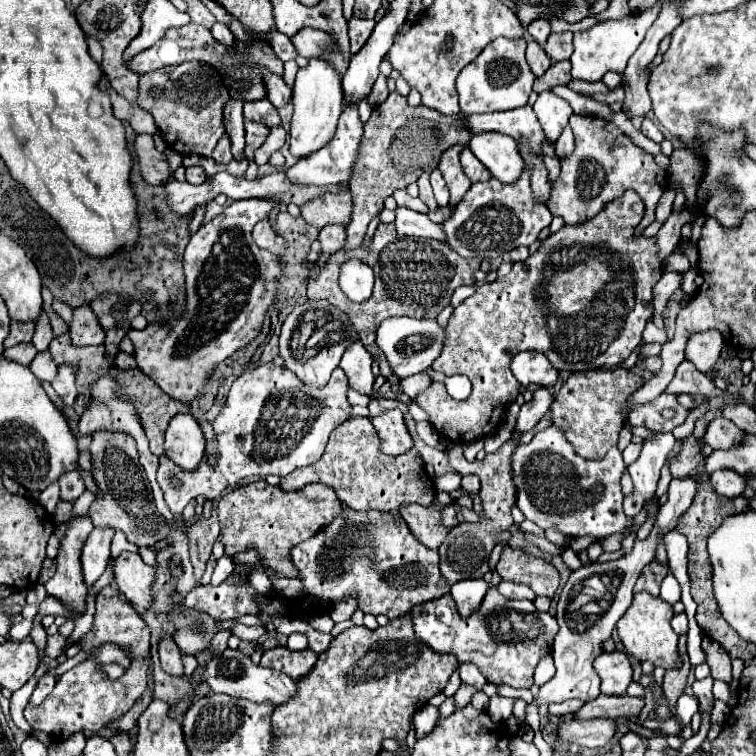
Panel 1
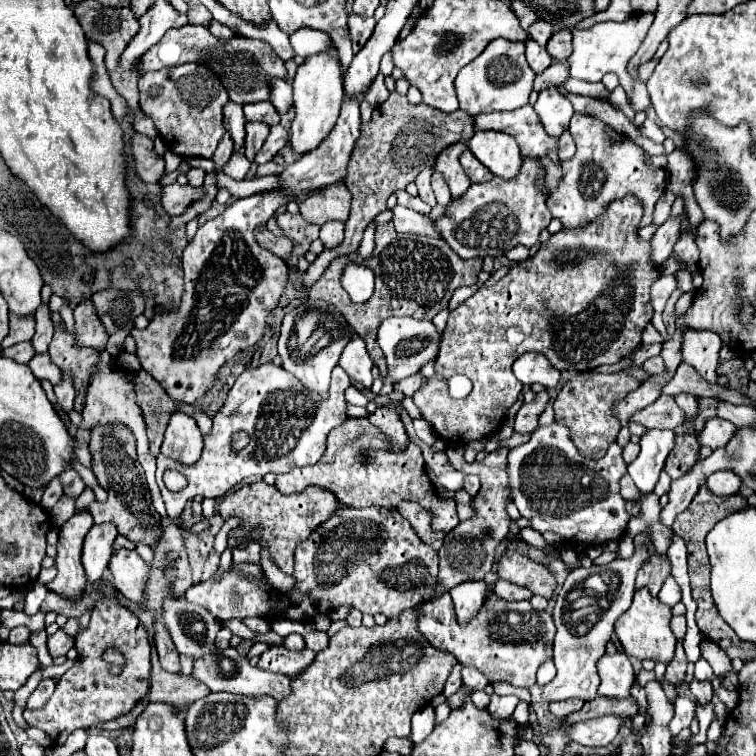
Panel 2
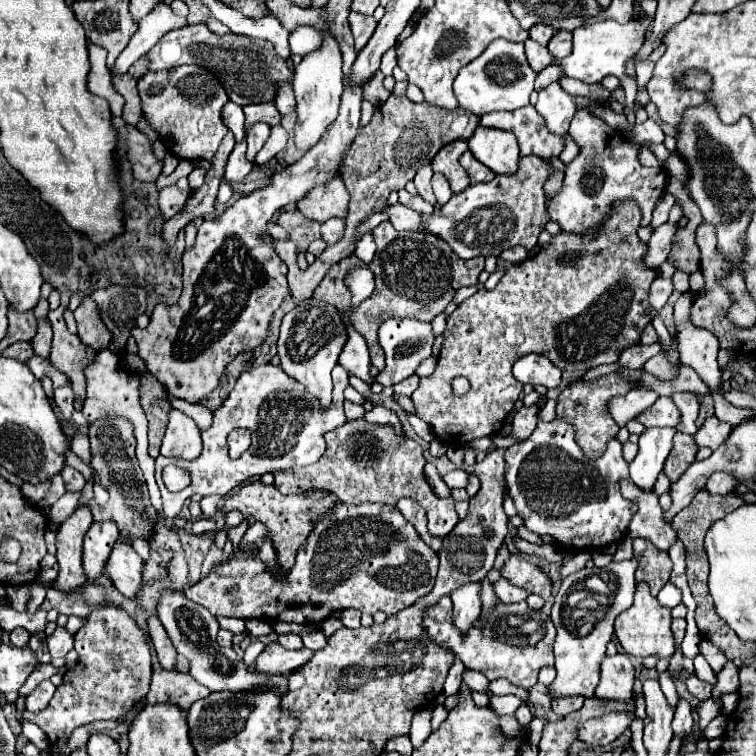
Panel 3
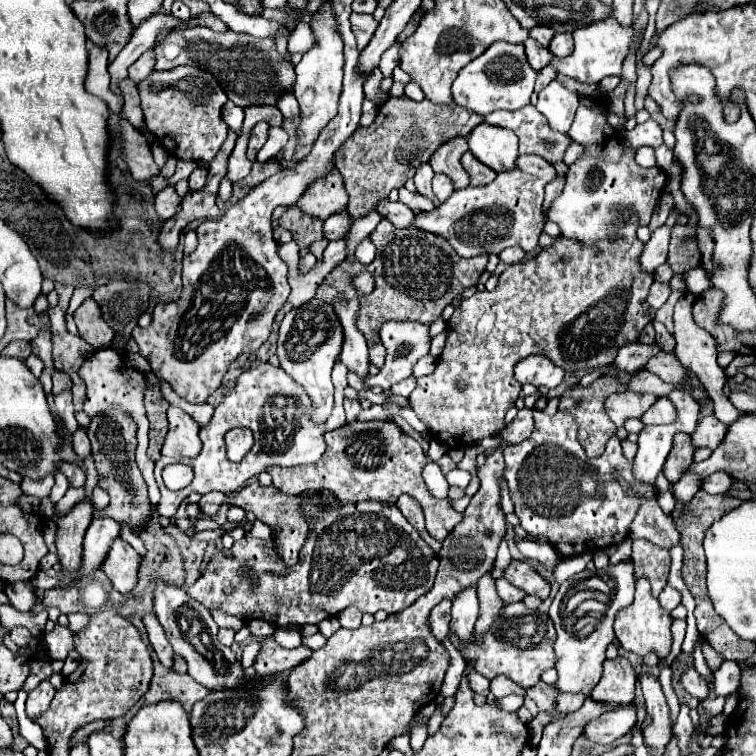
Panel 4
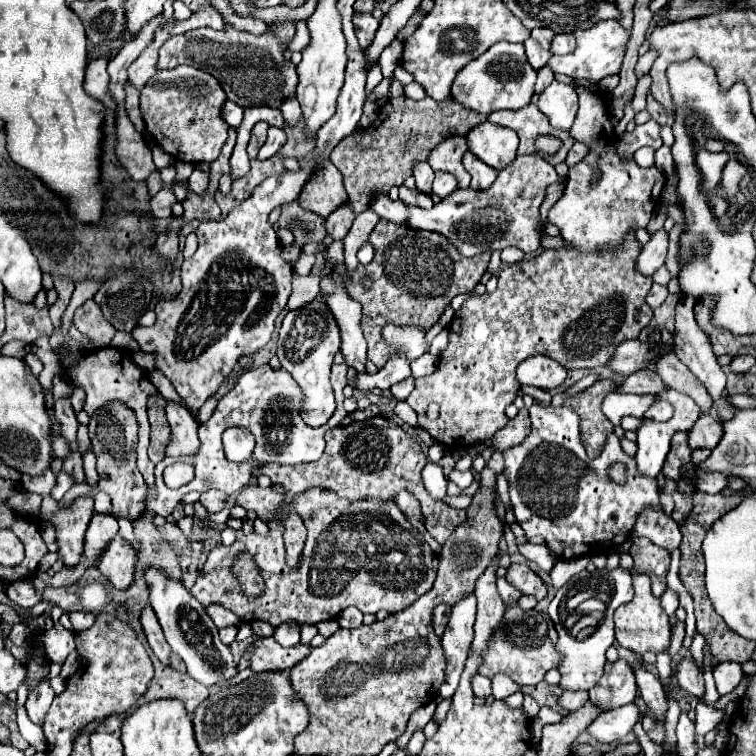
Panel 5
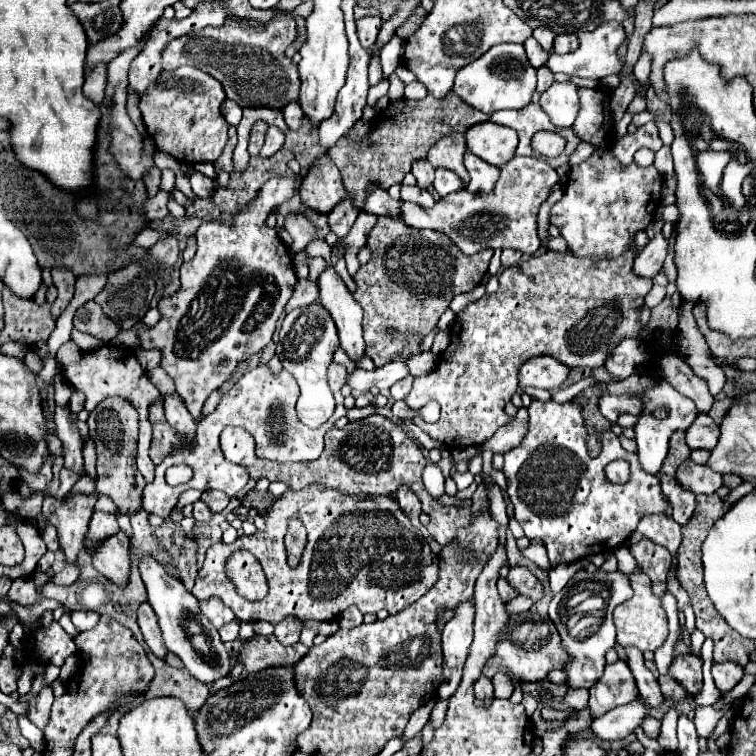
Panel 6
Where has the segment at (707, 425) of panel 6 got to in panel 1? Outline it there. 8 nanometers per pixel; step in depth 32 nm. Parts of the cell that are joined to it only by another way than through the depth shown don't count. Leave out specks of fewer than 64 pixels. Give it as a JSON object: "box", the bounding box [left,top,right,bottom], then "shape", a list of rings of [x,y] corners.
{"box":[702,418,742,450],"shape":[[[714,418],[708,424],[708,428],[706,428],[704,436],[702,436],[702,442],[712,446],[714,450],[718,450],[718,448],[726,450],[734,442],[738,442],[740,438],[742,438],[742,430],[734,422],[726,420],[726,418]]]}

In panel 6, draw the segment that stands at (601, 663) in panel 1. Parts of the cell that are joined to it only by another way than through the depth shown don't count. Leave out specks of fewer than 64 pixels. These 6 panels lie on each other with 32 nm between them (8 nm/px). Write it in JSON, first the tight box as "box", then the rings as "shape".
{"box":[590,660,638,718],"shape":[[[624,660],[606,664],[604,676],[590,688],[590,714],[598,718],[616,706],[630,704],[636,698],[638,688],[634,684],[634,676],[628,664]]]}

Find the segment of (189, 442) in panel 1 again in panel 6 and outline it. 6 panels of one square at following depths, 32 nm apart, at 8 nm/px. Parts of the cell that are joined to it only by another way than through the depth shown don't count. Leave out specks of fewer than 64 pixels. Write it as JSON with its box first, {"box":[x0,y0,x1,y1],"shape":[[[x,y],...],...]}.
{"box":[164,394,196,434],"shape":[[[168,394],[164,396],[164,412],[168,424],[180,432],[180,434],[196,434],[196,422],[190,418],[190,412],[186,410],[186,404],[182,402],[180,394]]]}

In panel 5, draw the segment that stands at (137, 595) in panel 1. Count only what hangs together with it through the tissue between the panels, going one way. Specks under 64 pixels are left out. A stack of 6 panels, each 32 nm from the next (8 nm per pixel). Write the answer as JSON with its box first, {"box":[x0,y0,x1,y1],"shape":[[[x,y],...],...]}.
{"box":[96,538,134,590],"shape":[[[114,538],[102,552],[102,558],[98,558],[96,568],[112,582],[112,586],[116,586],[118,590],[126,590],[132,584],[134,562],[134,548],[124,538]]]}

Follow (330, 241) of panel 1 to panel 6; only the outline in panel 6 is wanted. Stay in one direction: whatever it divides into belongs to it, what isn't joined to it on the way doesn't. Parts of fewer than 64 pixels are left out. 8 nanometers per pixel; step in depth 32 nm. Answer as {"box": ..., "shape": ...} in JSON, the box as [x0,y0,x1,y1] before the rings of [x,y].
{"box":[328,198,360,238],"shape":[[[344,198],[342,202],[338,202],[338,206],[334,206],[334,210],[328,214],[328,224],[330,224],[330,230],[338,236],[338,238],[344,238],[352,224],[356,222],[360,210],[354,210],[354,198]]]}

